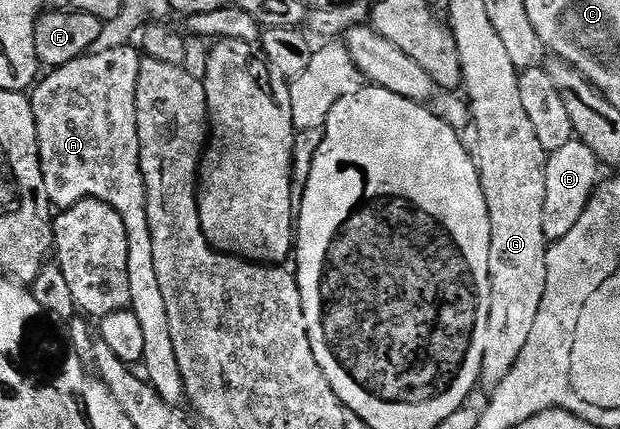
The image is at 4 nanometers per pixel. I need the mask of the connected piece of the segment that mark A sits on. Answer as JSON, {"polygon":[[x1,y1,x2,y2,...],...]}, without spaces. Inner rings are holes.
{"polygon":[[128,46,118,48,117,50,105,50,104,52,90,51,85,56,78,56,73,62,69,62,65,66,48,71,34,85,33,91,30,93,31,110,30,119,35,119,35,140,39,143,37,154,41,158,41,170,45,178,45,190,49,194,52,205,56,209,69,209,82,200,102,200,109,207,119,204,119,200,123,200,123,212,120,214,124,220,125,230,128,232,128,272,129,272,129,290,131,291,130,311,137,314,137,322,141,322,141,331,145,337,145,354,141,361,142,367,147,367,145,371,146,379,151,387,157,390,157,394,172,406,179,406,184,403,185,393,183,391,183,379,181,378,181,370,177,366,177,354,173,350,173,338,169,334,169,318,165,310,165,298,161,298,161,290,157,286,157,270,153,270,153,238,149,230,149,222,143,224,143,215,147,213,147,192,135,192,135,188,139,188,139,183,143,180,131,180,131,176,123,176,123,180,115,180,115,176,111,176,111,172,131,172,131,168,135,168,135,143,139,141,141,134,137,130,137,114,135,113,135,91,137,90,137,78,139,77,139,65,141,63,141,52,138,47],[115,188,123,188,123,196,115,196]]}

